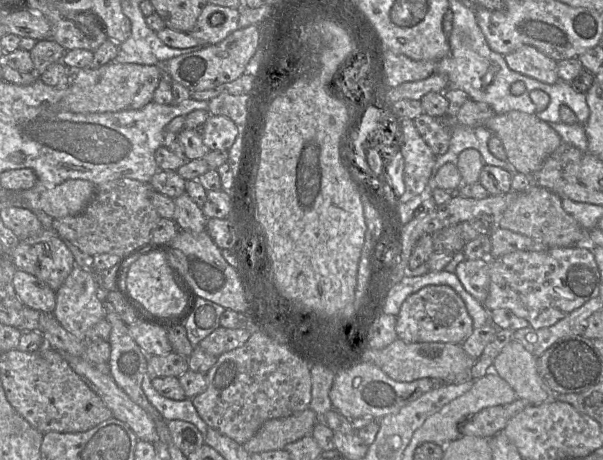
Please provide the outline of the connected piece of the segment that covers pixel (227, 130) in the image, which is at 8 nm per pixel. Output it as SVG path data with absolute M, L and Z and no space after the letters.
M209 115L202 129L202 141L210 150L229 150L238 134L236 124L222 115Z

